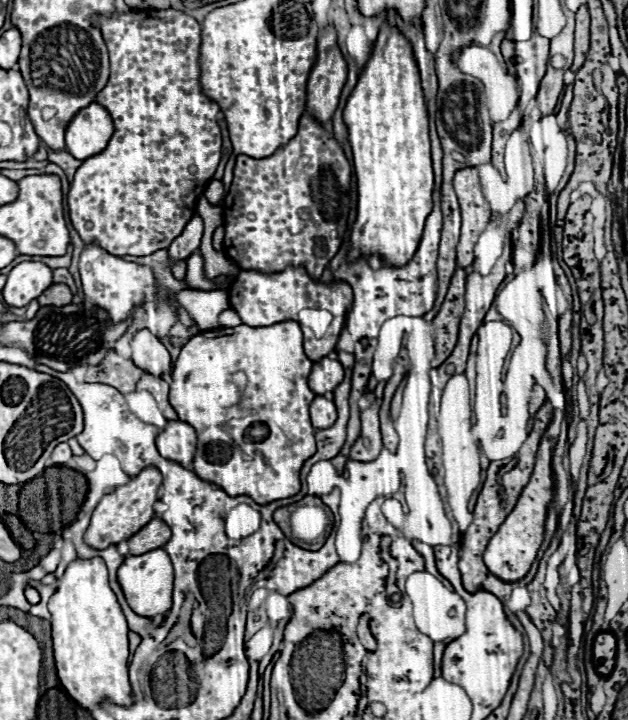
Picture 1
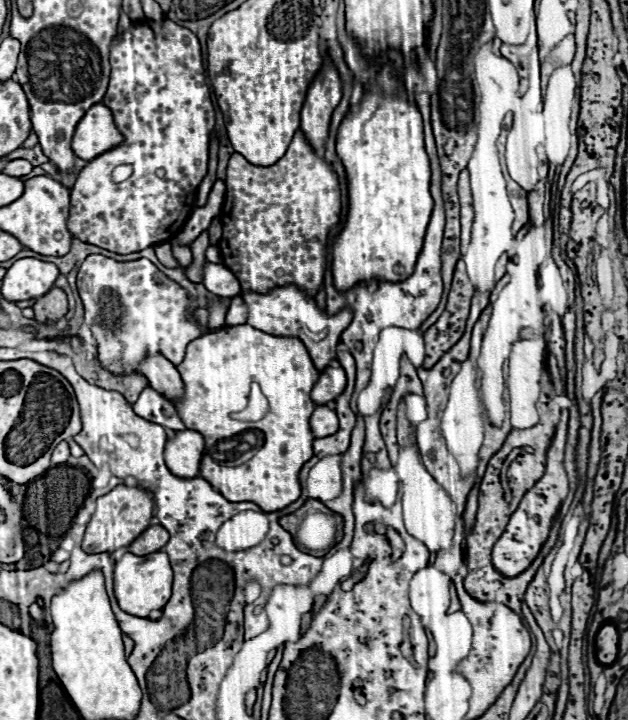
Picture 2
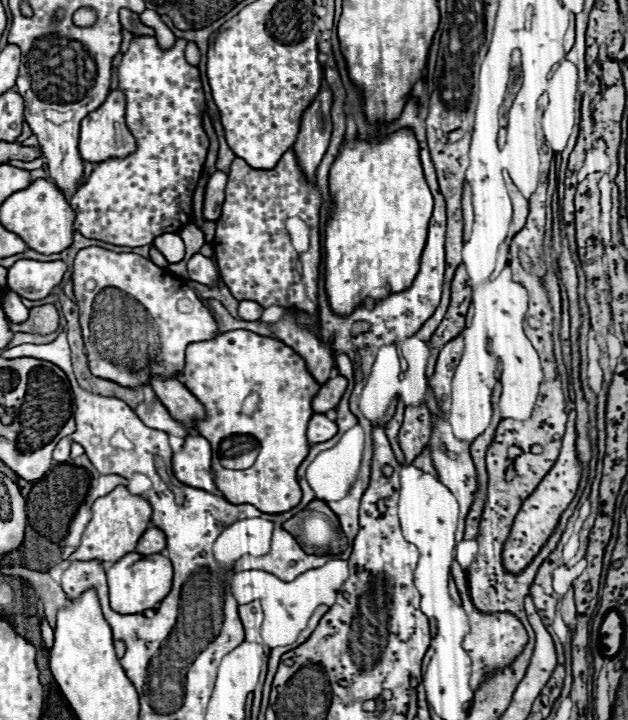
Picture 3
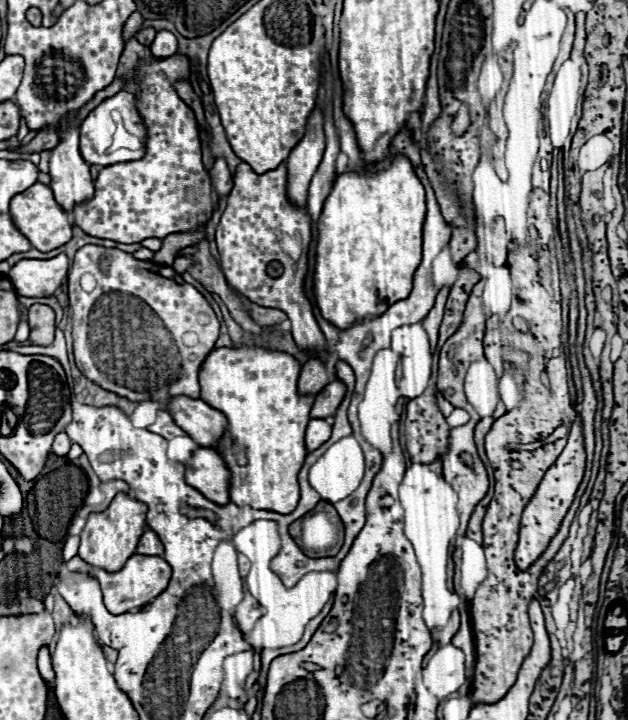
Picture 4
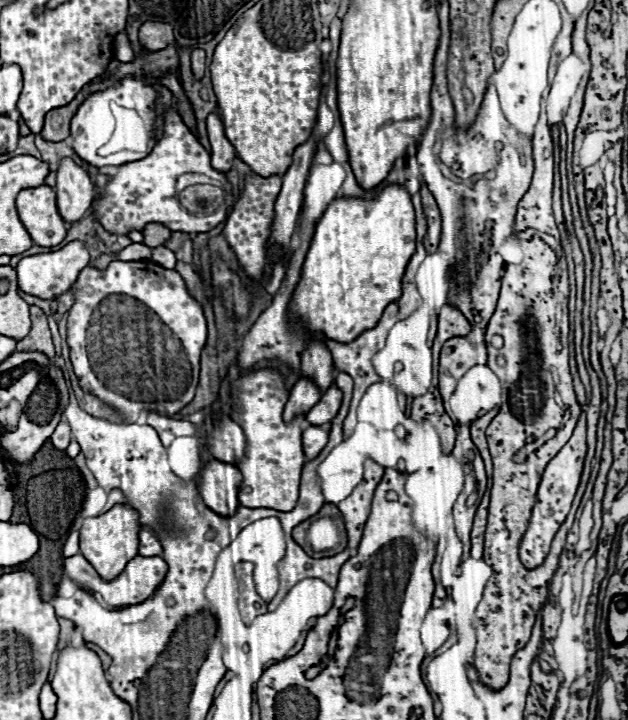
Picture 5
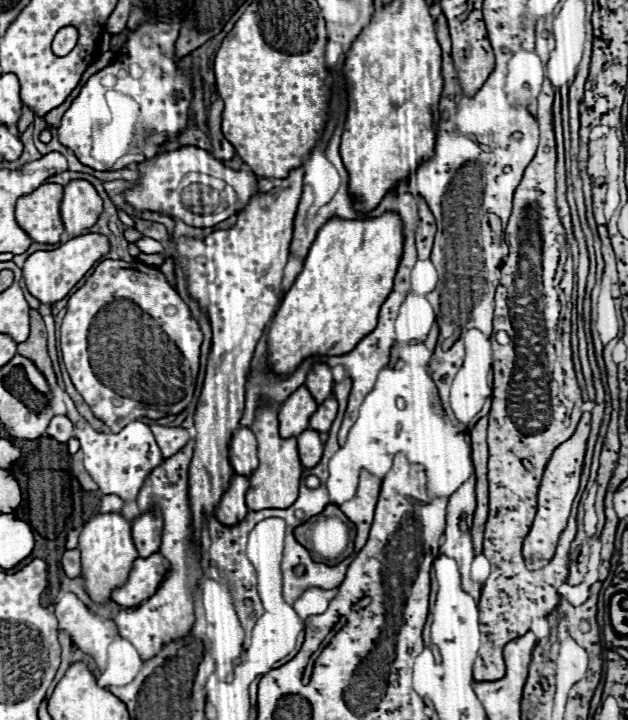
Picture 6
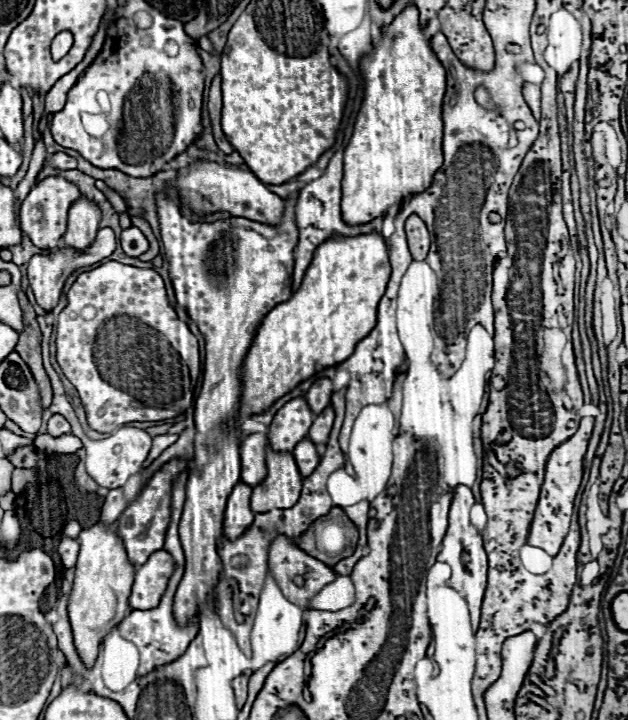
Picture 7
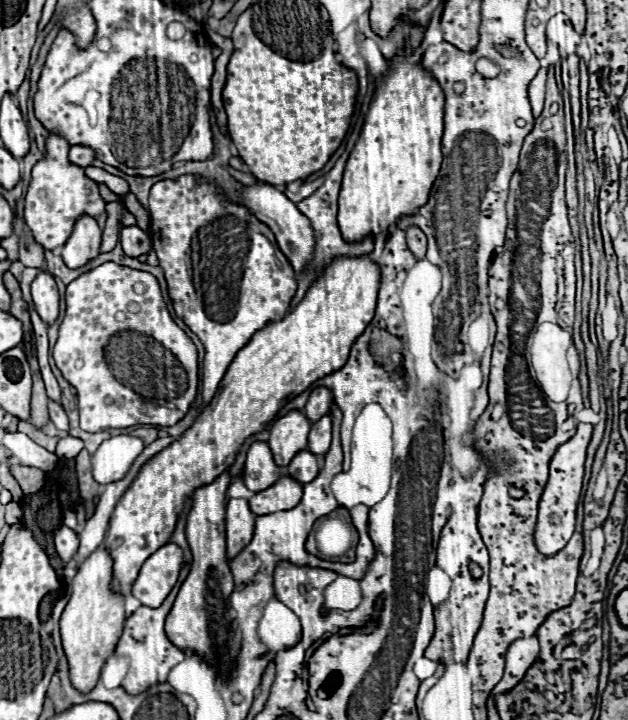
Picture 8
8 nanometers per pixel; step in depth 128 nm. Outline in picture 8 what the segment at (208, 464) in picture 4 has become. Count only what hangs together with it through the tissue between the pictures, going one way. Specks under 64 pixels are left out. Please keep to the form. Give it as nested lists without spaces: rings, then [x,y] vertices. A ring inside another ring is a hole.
[[[230,498],[226,506],[226,538],[228,556],[236,556],[254,534],[254,514],[248,508],[246,498]]]

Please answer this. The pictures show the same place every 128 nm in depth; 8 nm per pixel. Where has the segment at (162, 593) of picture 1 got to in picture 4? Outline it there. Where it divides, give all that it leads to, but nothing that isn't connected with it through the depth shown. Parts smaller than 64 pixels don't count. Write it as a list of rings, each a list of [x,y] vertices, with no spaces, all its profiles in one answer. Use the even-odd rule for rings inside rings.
[[[144,554],[130,556],[128,562],[118,572],[106,572],[102,568],[90,566],[84,560],[80,560],[78,556],[74,556],[72,560],[68,560],[66,568],[70,572],[88,572],[94,578],[98,578],[100,588],[104,592],[104,604],[106,604],[106,608],[112,614],[124,614],[128,610],[142,608],[142,606],[150,604],[154,598],[158,598],[166,590],[166,586],[170,582],[170,574],[172,574],[170,564],[164,558],[160,558],[160,556],[144,556]]]

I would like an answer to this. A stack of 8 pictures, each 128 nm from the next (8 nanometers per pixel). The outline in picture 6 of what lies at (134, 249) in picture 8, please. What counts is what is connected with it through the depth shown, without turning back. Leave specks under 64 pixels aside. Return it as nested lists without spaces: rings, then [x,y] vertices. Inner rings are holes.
[[[142,238],[142,240],[136,242],[136,246],[138,246],[144,254],[162,254],[162,256],[166,256],[166,250],[164,250],[164,246],[162,246],[158,240]]]

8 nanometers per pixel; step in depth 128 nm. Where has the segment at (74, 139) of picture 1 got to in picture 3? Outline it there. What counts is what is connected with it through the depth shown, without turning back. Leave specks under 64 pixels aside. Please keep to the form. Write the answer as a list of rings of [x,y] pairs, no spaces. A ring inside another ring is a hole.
[[[114,90],[108,94],[106,102],[90,112],[82,120],[78,150],[86,162],[104,162],[108,158],[124,158],[136,148],[134,136],[128,132],[124,122],[124,94]],[[116,126],[124,130],[120,134],[122,146],[116,146]]]

